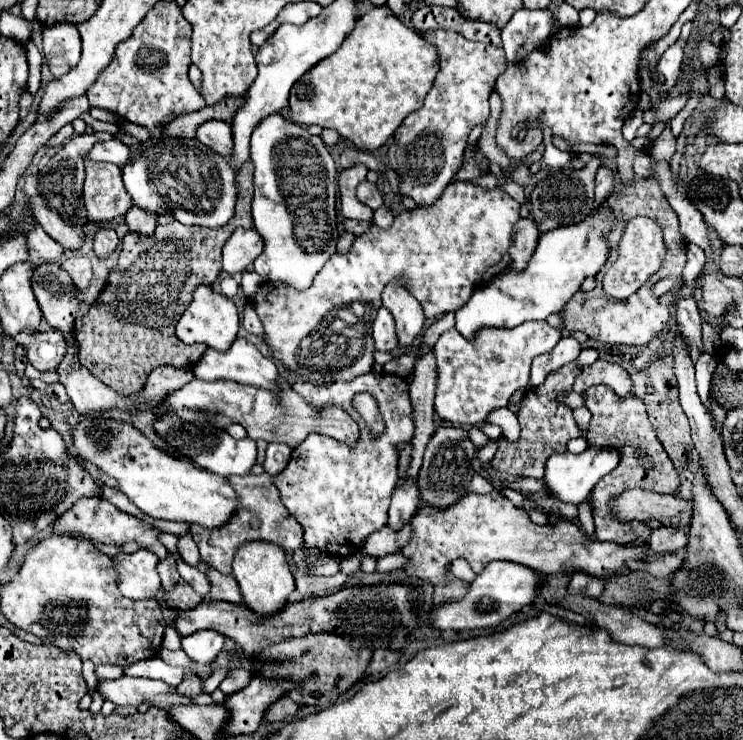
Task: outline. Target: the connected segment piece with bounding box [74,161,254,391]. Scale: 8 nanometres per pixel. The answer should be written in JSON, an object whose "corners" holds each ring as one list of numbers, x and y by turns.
{"corners":[[252,161,238,171,238,195,232,219,218,229,188,227,164,213,158,217,154,235,142,237,134,231,122,239,118,265,110,271,106,285,90,311,74,321,78,361,94,377,114,391,140,391,152,373,162,365,192,369,206,351,206,345,182,343,174,329,200,285,214,285,220,277,220,249,236,227,252,229]]}

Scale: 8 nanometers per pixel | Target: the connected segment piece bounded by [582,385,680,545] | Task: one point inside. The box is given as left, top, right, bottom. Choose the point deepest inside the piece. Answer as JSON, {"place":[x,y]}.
{"place":[621,423]}

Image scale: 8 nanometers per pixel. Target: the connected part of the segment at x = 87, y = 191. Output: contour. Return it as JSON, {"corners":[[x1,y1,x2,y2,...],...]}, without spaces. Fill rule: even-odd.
{"corners":[[92,163,86,165,84,181,84,203,88,221,102,223,122,217,130,207,132,199,122,185,120,167,114,163]]}

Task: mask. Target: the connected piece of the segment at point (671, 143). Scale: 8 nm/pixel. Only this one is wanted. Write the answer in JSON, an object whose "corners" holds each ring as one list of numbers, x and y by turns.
{"corners":[[666,127,666,129,660,133,660,137,652,143,650,153,652,153,652,157,654,157,656,161,666,161,666,163,670,163,672,155,676,153,676,137,672,135,670,127]]}

